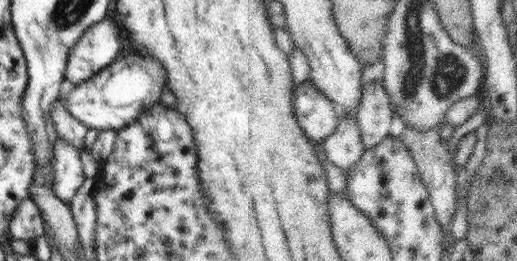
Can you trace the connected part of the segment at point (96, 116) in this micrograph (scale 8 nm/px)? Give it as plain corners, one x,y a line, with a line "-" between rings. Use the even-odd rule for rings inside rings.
133,53
123,59
115,58
111,65
98,71
91,79
81,85
73,85
73,89
63,97
63,102
69,113
88,129
117,131
138,120
151,103
159,102
164,85
167,89
167,74
163,73
161,62
155,56

